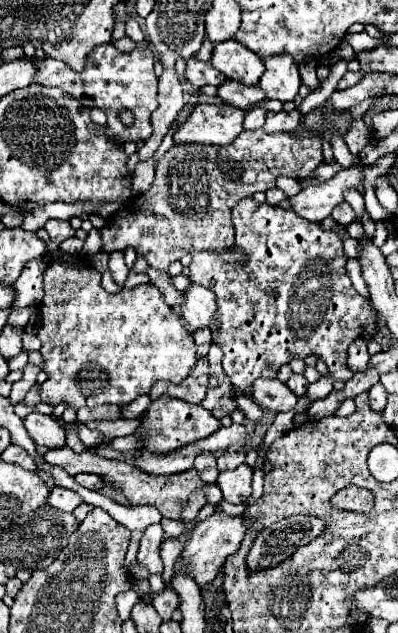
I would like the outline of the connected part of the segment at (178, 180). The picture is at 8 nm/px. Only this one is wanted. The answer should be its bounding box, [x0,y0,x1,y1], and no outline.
[103,110,323,270]

